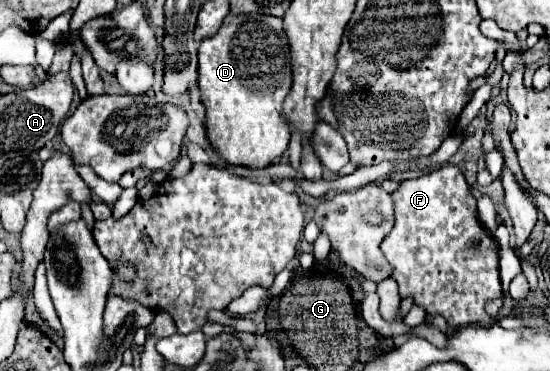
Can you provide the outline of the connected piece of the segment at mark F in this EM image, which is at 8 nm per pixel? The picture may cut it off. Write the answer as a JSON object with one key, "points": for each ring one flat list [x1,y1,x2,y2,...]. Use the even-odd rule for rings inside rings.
{"points":[[443,166,427,176,405,180,397,192,393,192,397,220,391,234,383,240,381,250,393,266,393,278,399,284,401,298,413,296,415,304,423,306,429,314,445,316,451,328,463,326,491,326,493,320,485,312,485,302,497,298,501,290,499,278,499,248,493,236,477,222,477,200,469,192,469,186,457,166]]}

